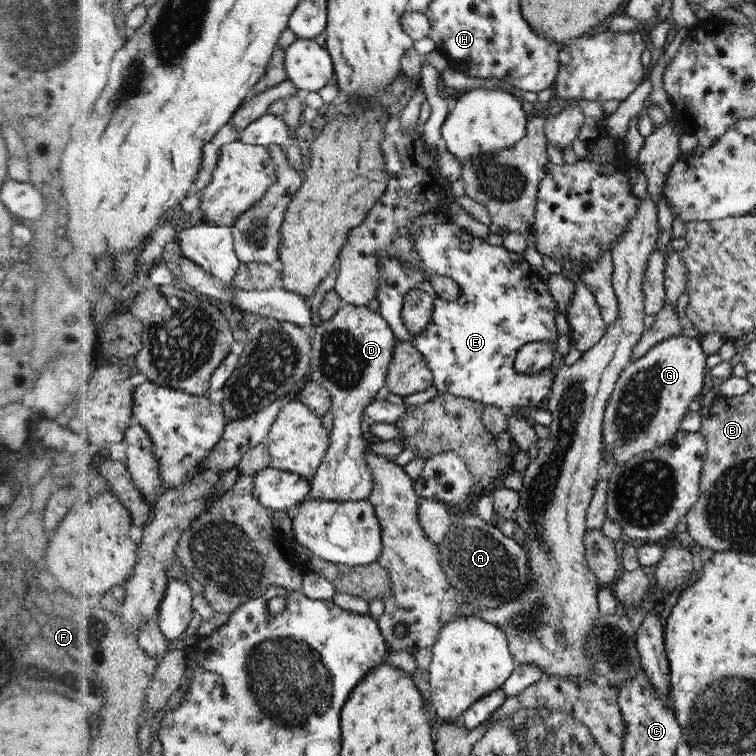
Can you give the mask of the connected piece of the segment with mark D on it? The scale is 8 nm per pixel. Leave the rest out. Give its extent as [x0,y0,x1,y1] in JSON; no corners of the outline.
[309,304,397,500]

